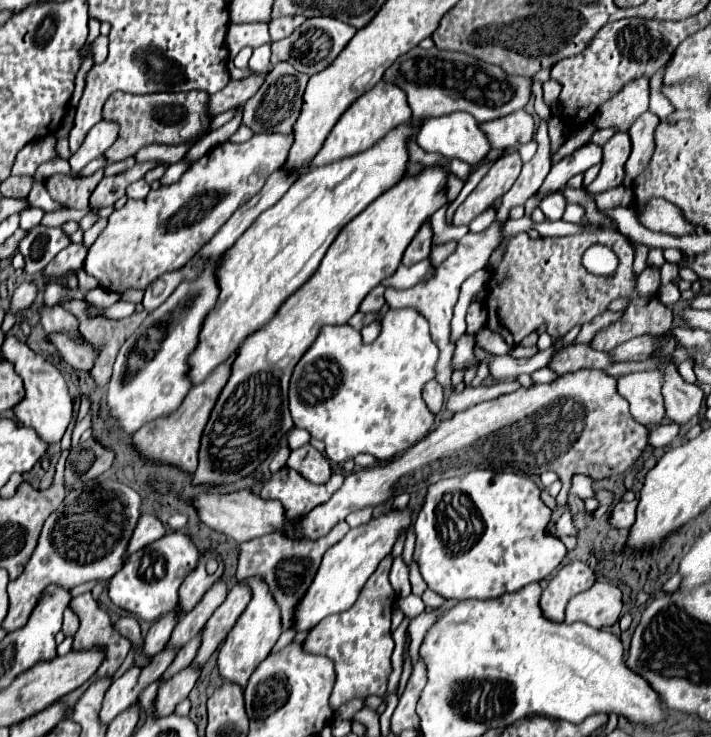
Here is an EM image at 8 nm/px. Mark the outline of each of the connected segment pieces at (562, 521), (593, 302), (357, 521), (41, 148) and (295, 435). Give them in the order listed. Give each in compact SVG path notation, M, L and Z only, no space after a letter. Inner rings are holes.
M566 511L566 513L558 519L558 523L556 523L556 537L562 539L562 537L566 537L566 535L578 537L578 531L576 531L576 527L574 527L574 523L572 523L570 511Z
M586 223L584 231L566 237L540 237L530 239L528 233L518 233L506 241L500 265L492 271L488 281L486 327L494 329L494 313L498 319L498 333L508 347L518 345L530 331L542 323L548 325L548 333L554 341L562 339L574 325L590 323L596 315L606 311L606 305L616 297L634 297L636 279L632 277L634 249L628 239L616 231L598 223ZM594 243L610 247L618 257L614 275L590 275L582 265L582 255Z
M364 507L364 509L358 509L358 511L350 513L350 515L346 517L346 523L348 523L350 527L358 527L358 525L362 525L362 523L368 523L370 519L372 519L372 507Z
M48 135L44 139L36 139L28 143L16 157L12 175L34 175L36 167L58 157L56 153L56 137Z
M294 427L290 433L288 433L288 447L290 449L296 449L300 447L302 443L308 443L310 441L310 433L306 429L298 429Z

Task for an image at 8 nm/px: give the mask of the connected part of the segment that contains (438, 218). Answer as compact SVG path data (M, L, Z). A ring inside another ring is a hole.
M447 202L438 213L434 213L434 215L430 217L430 223L432 223L432 229L434 229L434 245L446 243L446 241L452 241L452 239L454 239L454 241L460 241L469 231L466 225L454 227L454 225L448 225L448 223L444 221L446 207L450 205L451 203Z

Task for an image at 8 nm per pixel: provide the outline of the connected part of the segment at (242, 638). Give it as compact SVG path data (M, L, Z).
M244 579L244 583L250 585L252 589L252 601L248 603L246 611L240 615L240 619L236 621L236 625L232 627L232 631L228 633L226 641L223 642L220 647L220 653L218 653L218 673L224 681L230 681L230 683L236 683L240 685L242 689L246 687L252 671L260 665L260 661L264 661L274 643L278 641L282 629L280 629L280 611L278 611L278 605L274 603L272 595L268 593L268 585L262 583L262 579Z

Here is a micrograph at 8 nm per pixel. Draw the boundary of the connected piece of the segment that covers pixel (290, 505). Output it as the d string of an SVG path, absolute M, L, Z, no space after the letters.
M284 467L272 473L272 477L262 485L260 497L278 499L286 511L286 519L298 521L316 505L326 503L332 493L341 487L344 479L341 473L334 473L325 484L314 485L306 481L298 471Z

